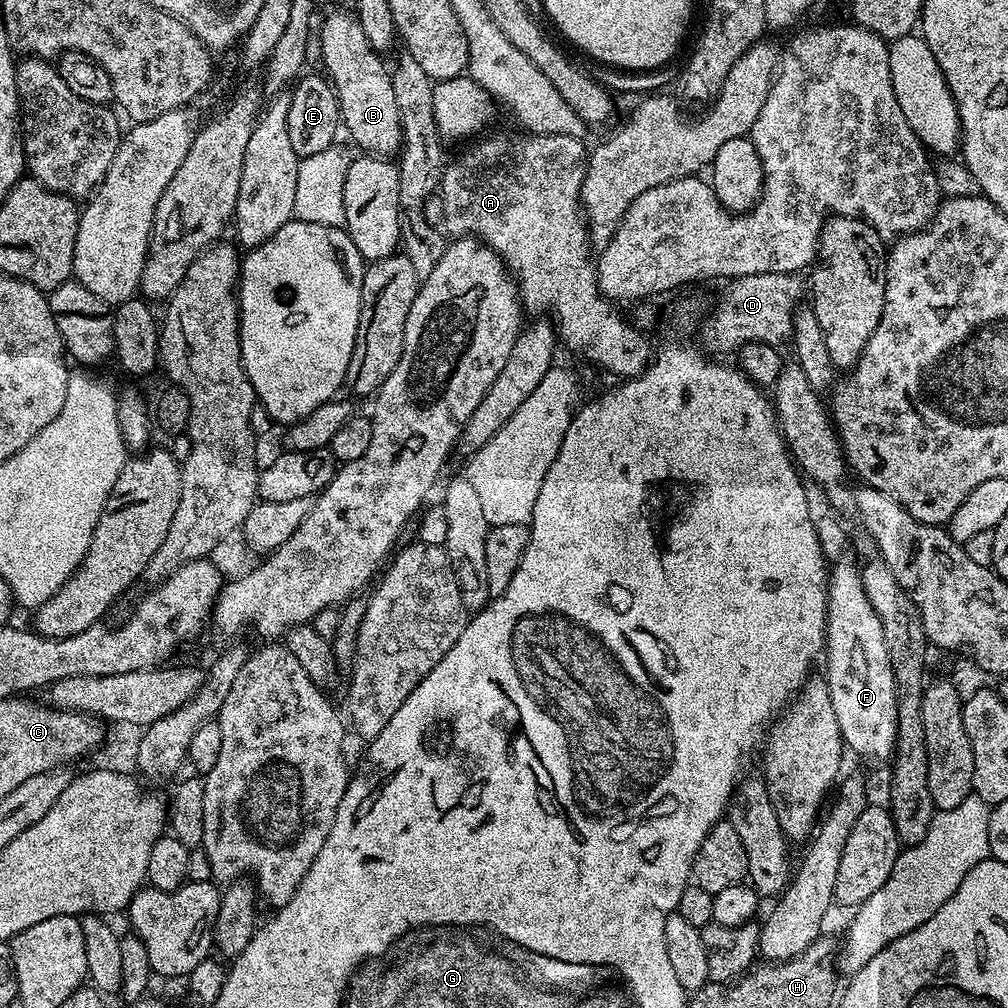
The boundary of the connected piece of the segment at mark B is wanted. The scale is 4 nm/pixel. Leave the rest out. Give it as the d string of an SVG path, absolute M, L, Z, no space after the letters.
M348 10L335 11L318 24L318 31L324 59L322 68L336 90L343 131L352 135L361 153L381 158L395 157L404 143L404 135L400 129L398 101L394 99L389 65L384 65L385 57L366 42L366 34L362 34L362 26L355 15Z

